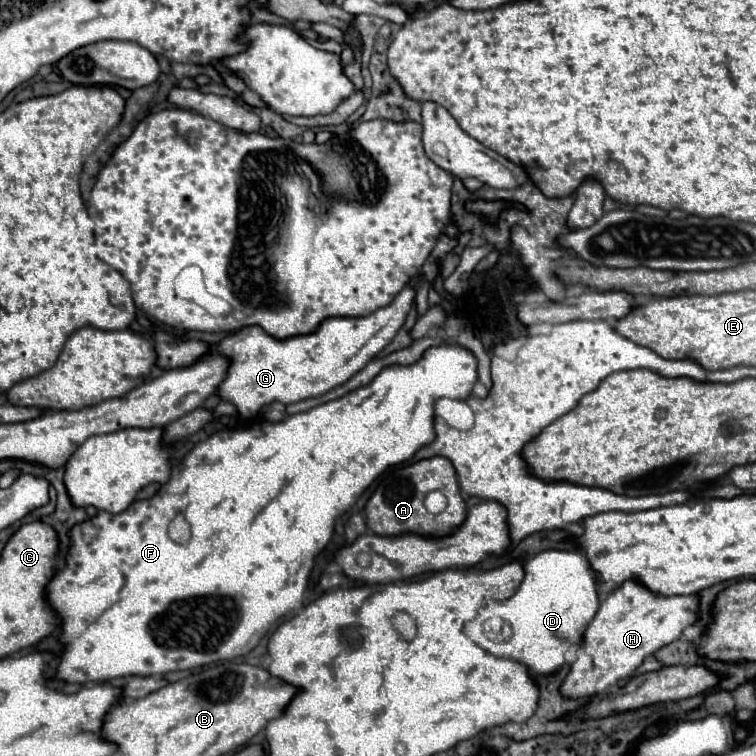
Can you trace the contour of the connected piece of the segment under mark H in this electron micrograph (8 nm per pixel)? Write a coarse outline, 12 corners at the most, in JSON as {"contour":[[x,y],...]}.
{"contour":[[628,580],[602,602],[560,686],[602,694],[678,640],[698,596]]}

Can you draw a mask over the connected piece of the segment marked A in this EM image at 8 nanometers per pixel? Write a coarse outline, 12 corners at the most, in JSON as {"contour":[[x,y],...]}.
{"contour":[[444,456],[392,466],[364,506],[380,536],[446,536],[466,518]]}

